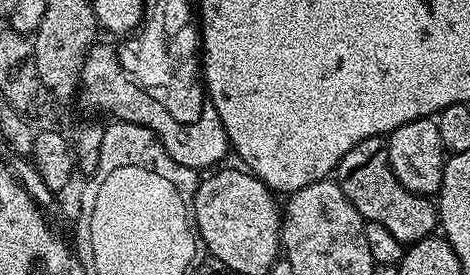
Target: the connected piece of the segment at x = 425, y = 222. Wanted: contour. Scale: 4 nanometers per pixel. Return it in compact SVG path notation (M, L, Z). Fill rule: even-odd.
M374 135L353 145L353 149L345 153L345 157L335 168L333 179L338 183L341 193L349 197L353 209L357 209L357 213L366 222L385 225L385 229L389 229L389 233L393 233L393 237L397 237L397 241L404 245L436 234L439 227L436 204L426 195L418 195L405 189L405 185L401 185L401 181L393 177L393 169L387 156L386 138Z

